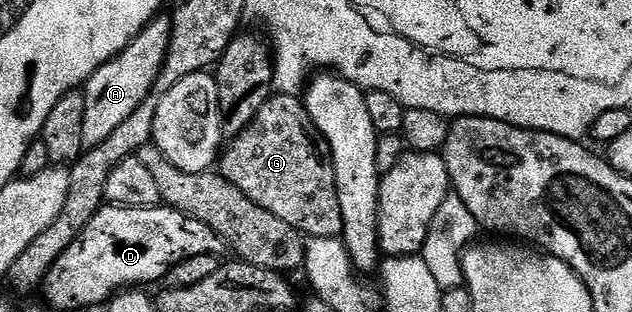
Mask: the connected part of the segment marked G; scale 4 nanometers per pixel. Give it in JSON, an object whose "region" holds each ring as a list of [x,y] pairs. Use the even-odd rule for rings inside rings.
{"region":[[[299,95],[269,96],[262,110],[254,114],[252,124],[227,141],[218,160],[218,172],[224,176],[226,182],[236,186],[246,198],[262,206],[262,210],[270,210],[270,214],[282,218],[282,222],[290,222],[290,226],[294,226],[305,237],[343,237],[342,206],[338,206],[338,186],[336,171],[332,165],[332,151],[324,141],[324,136],[314,126]]]}

